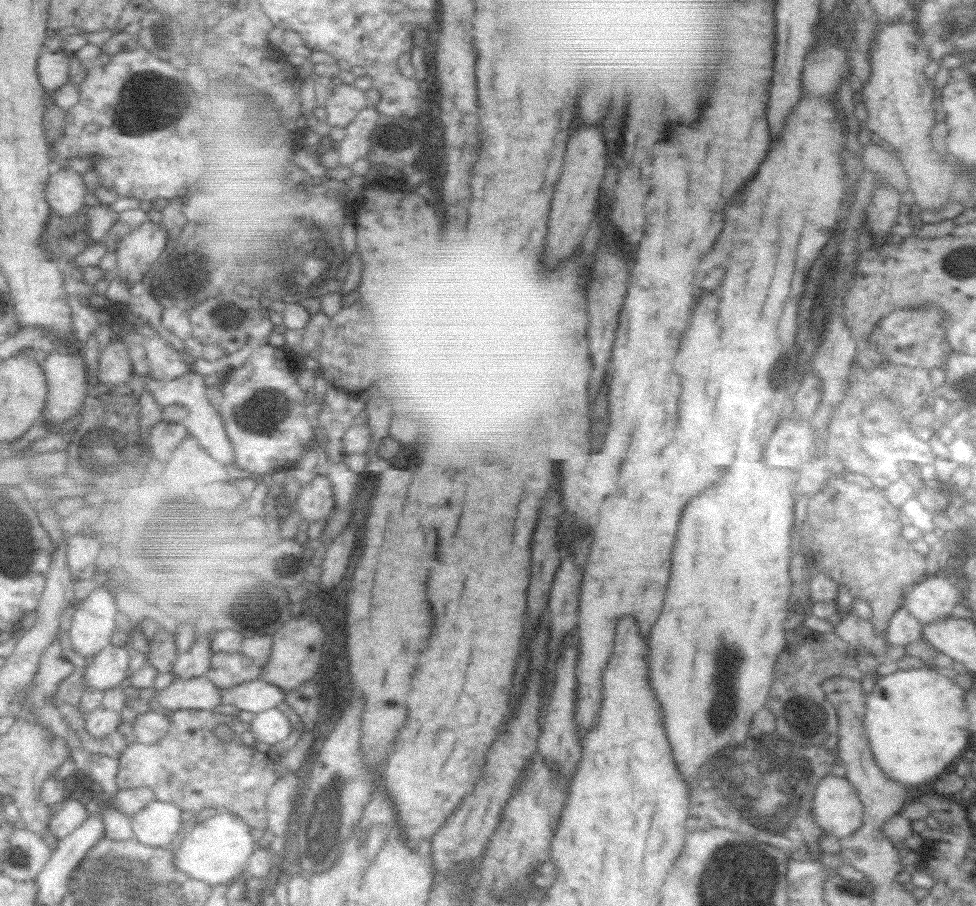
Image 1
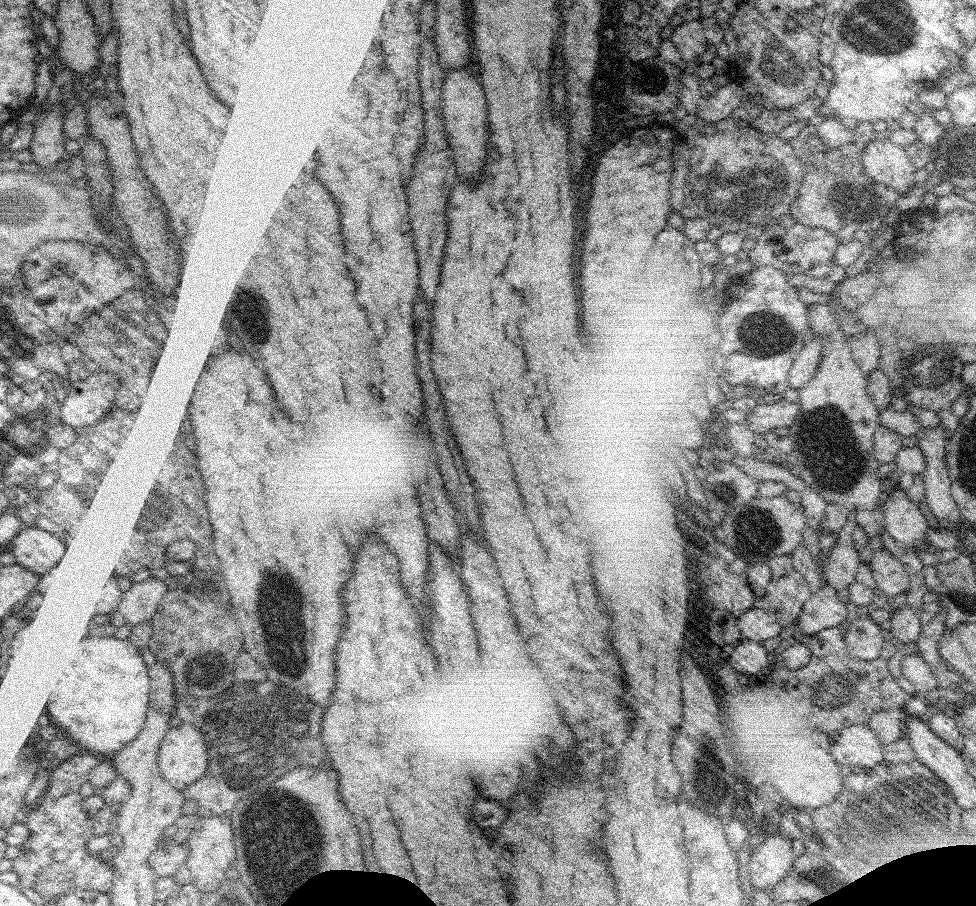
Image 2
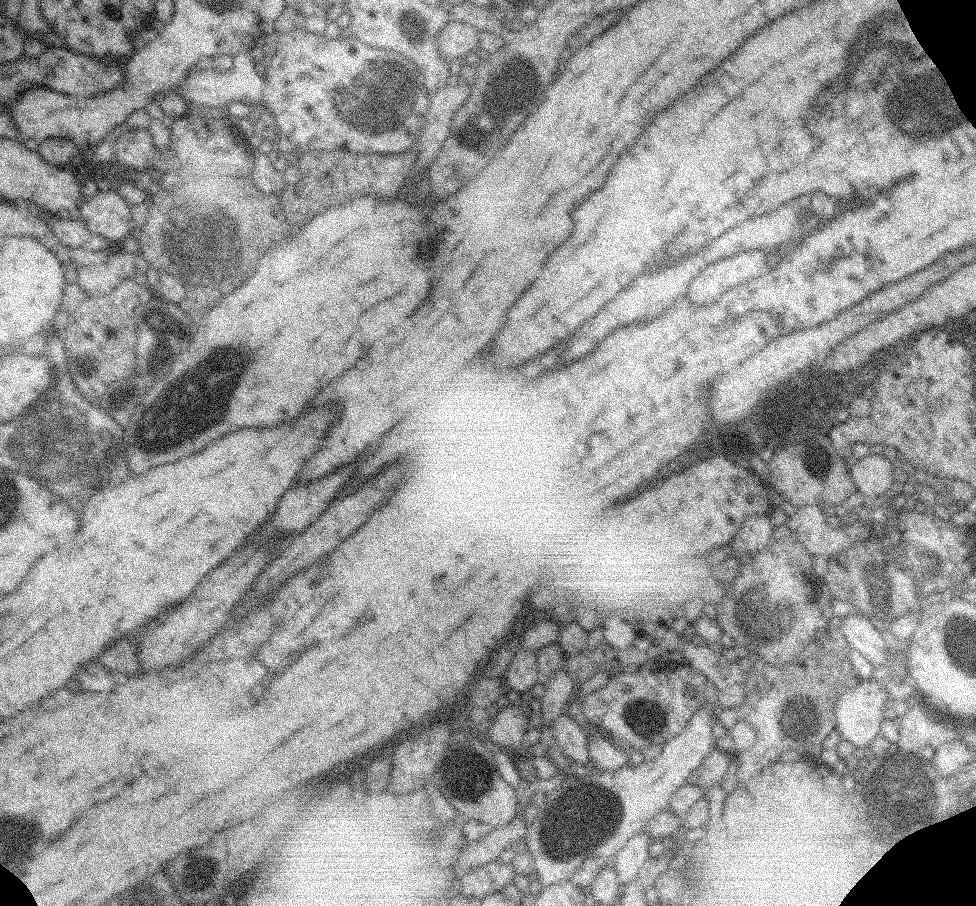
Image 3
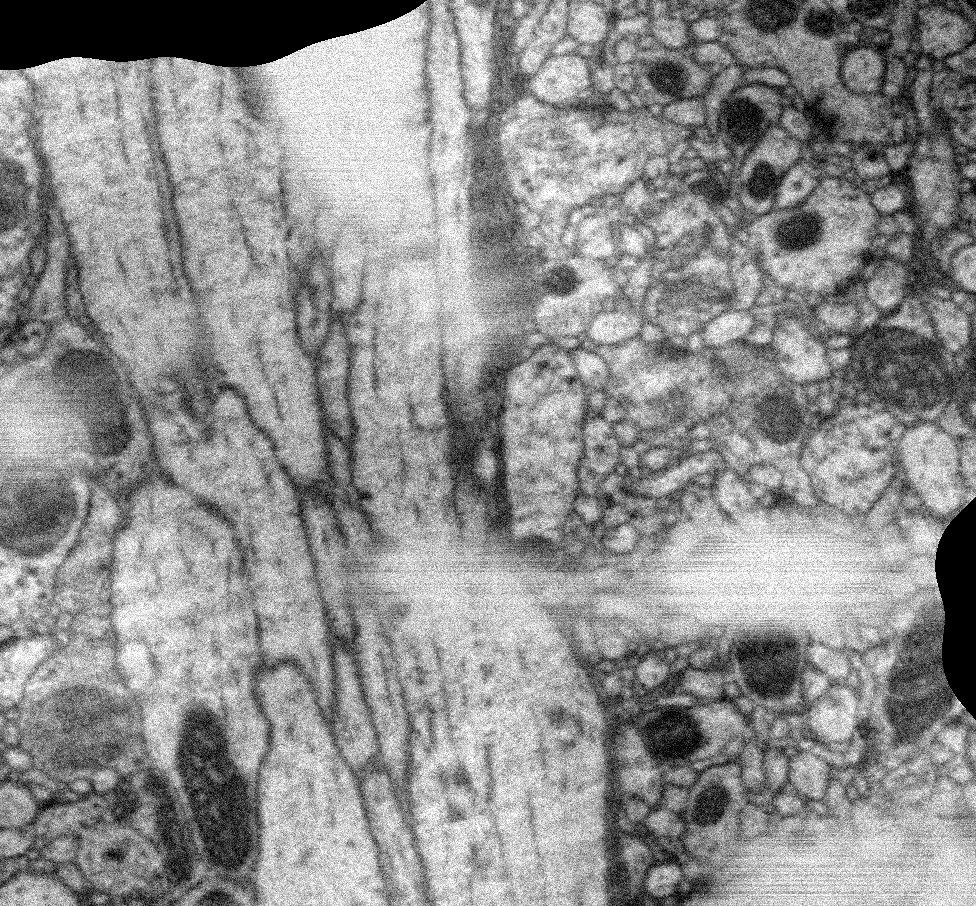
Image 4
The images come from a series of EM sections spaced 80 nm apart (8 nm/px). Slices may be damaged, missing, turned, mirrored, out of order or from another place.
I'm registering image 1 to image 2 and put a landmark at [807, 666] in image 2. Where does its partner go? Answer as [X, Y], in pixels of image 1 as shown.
[212, 741]

